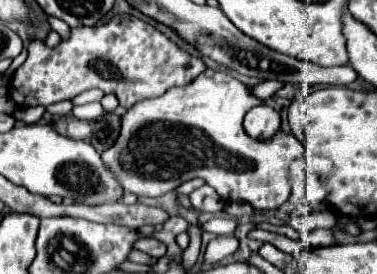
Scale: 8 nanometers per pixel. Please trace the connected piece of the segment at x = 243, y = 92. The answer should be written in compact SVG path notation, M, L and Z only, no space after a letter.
M205 69L191 85L173 87L161 97L139 101L121 115L121 135L111 149L101 153L101 159L111 167L111 171L115 171L115 179L119 179L123 191L135 195L159 197L177 189L183 181L201 177L227 203L243 201L253 205L257 211L277 209L289 199L295 183L305 179L305 149L293 133L279 131L271 141L257 143L245 133L245 113L261 103L263 101L253 95L251 85L241 83L229 73Z

